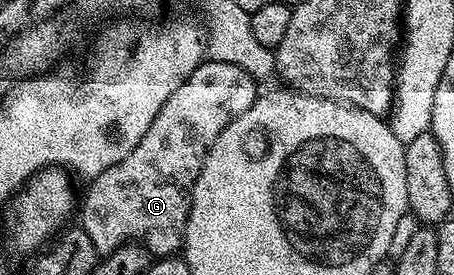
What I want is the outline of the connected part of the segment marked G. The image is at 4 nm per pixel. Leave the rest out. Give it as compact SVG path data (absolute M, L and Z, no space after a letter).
M207 59L190 75L189 78L172 93L168 102L160 106L156 118L152 118L152 126L148 126L148 134L136 142L136 150L128 154L116 166L104 170L104 174L93 177L86 188L86 197L81 197L80 212L82 220L80 226L88 234L92 246L100 254L109 254L122 247L123 244L136 243L142 245L151 257L170 258L174 252L183 247L186 239L186 223L190 213L190 195L194 189L196 178L204 166L204 158L208 150L220 138L220 134L252 102L260 95L260 88L256 81L238 66L228 62L216 62Z

